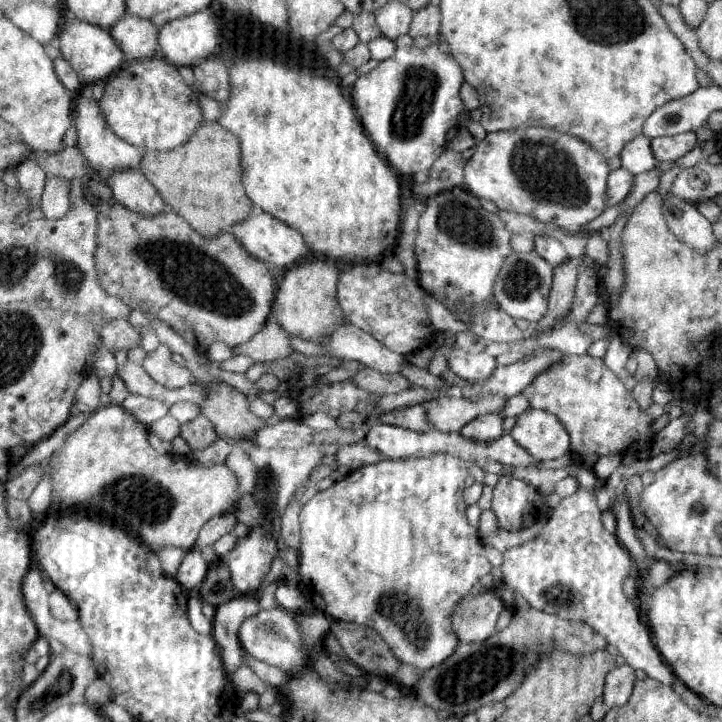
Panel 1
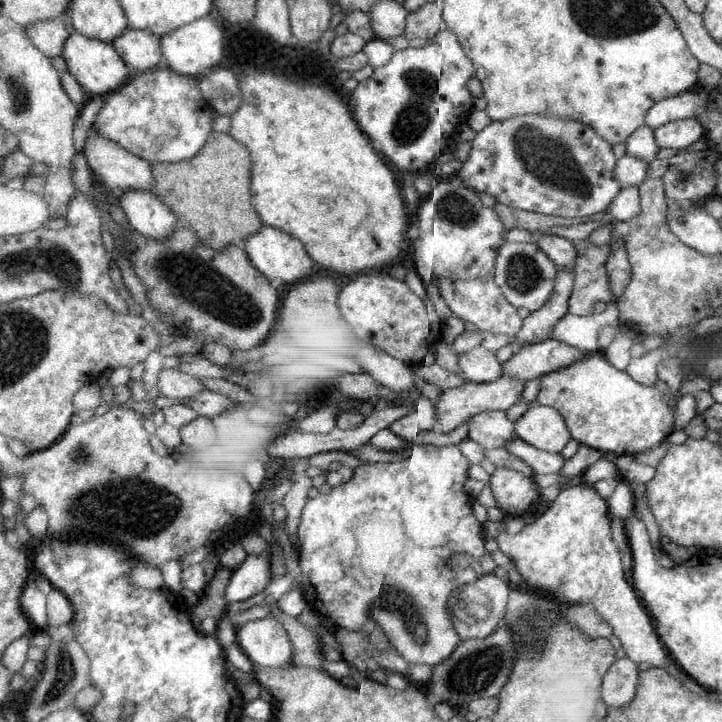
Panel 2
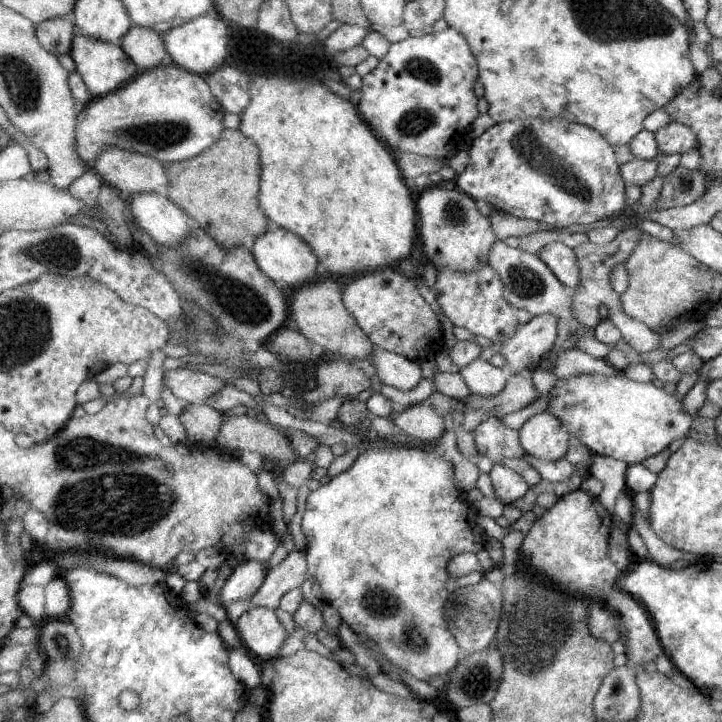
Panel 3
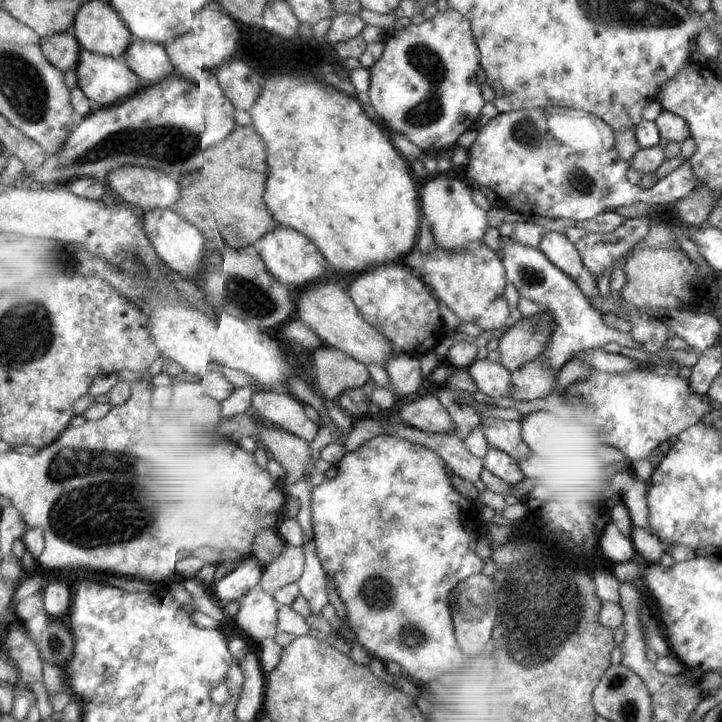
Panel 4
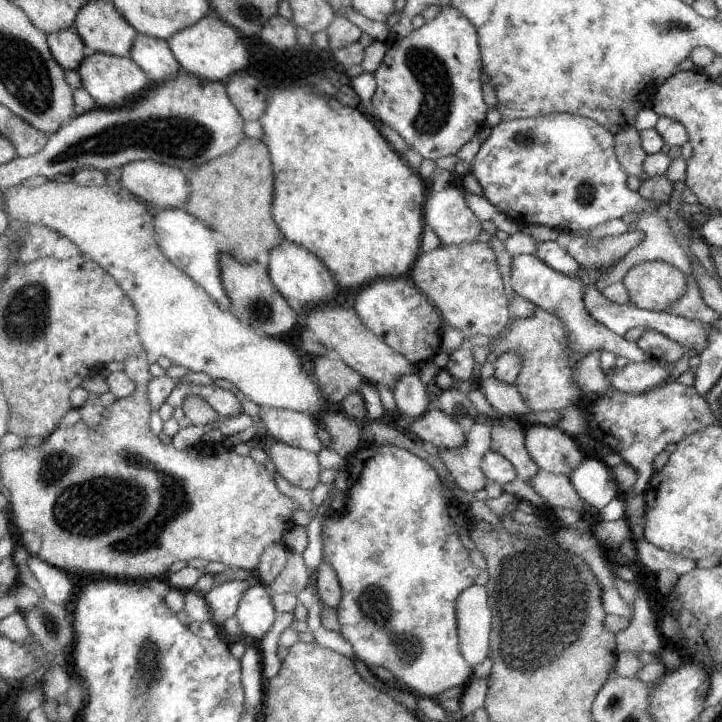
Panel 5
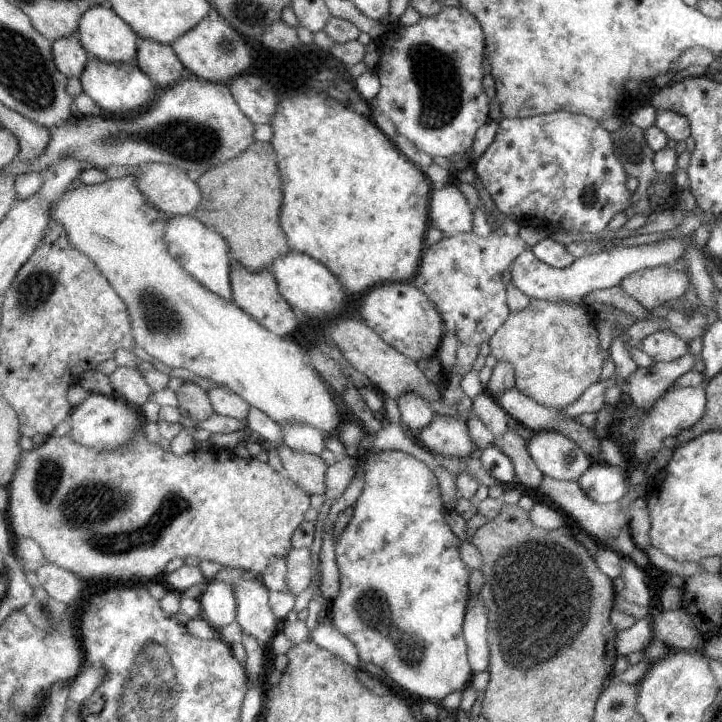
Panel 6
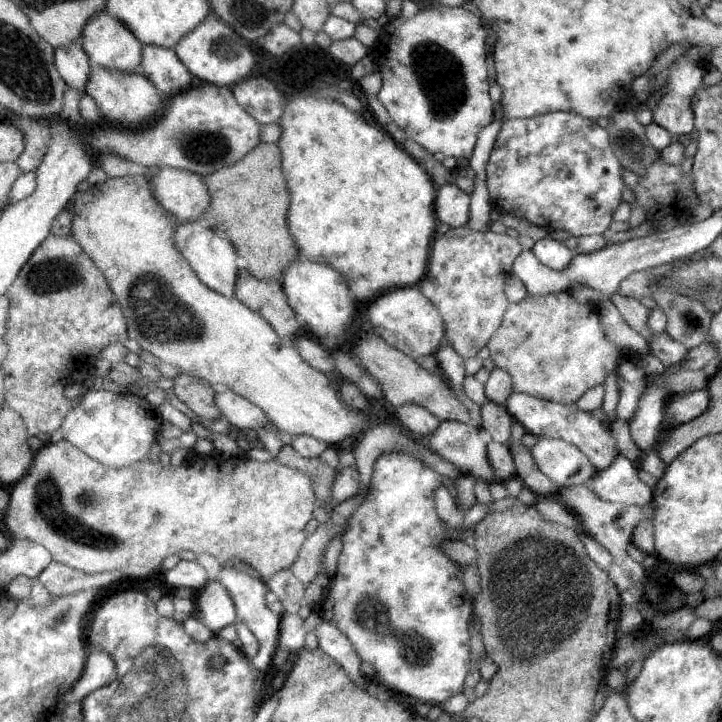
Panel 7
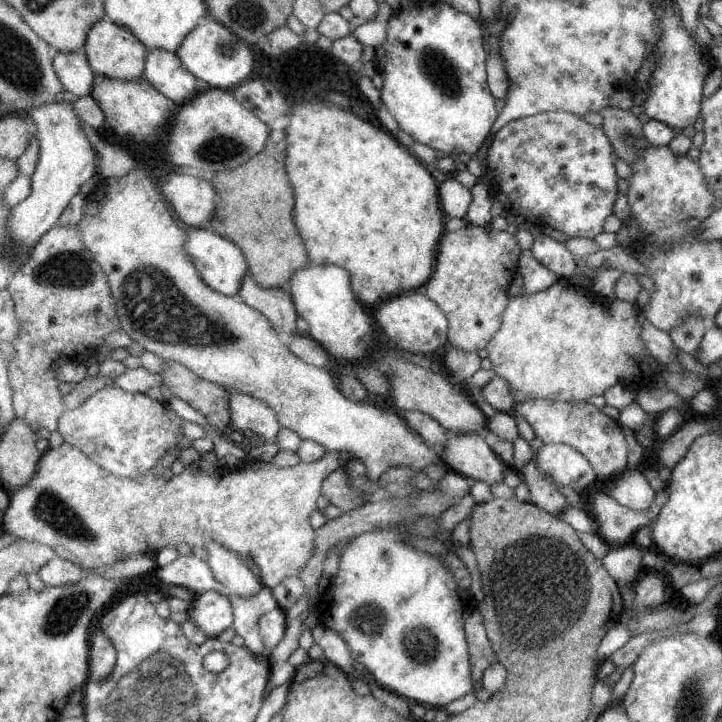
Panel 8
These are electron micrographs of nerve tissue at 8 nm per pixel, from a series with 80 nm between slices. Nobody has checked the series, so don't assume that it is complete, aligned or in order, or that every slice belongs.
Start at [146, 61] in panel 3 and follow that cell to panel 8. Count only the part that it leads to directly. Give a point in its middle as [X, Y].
[165, 70]

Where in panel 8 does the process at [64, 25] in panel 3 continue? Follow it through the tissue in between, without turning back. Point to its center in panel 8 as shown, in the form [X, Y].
[78, 78]

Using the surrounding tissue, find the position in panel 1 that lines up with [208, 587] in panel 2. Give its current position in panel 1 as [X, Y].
[209, 580]

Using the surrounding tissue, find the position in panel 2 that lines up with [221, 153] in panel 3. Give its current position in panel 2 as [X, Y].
[220, 160]

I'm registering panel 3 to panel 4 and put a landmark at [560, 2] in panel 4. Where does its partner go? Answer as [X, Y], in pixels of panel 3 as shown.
[560, 10]

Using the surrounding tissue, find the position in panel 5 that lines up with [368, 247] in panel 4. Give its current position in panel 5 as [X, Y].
[368, 255]

